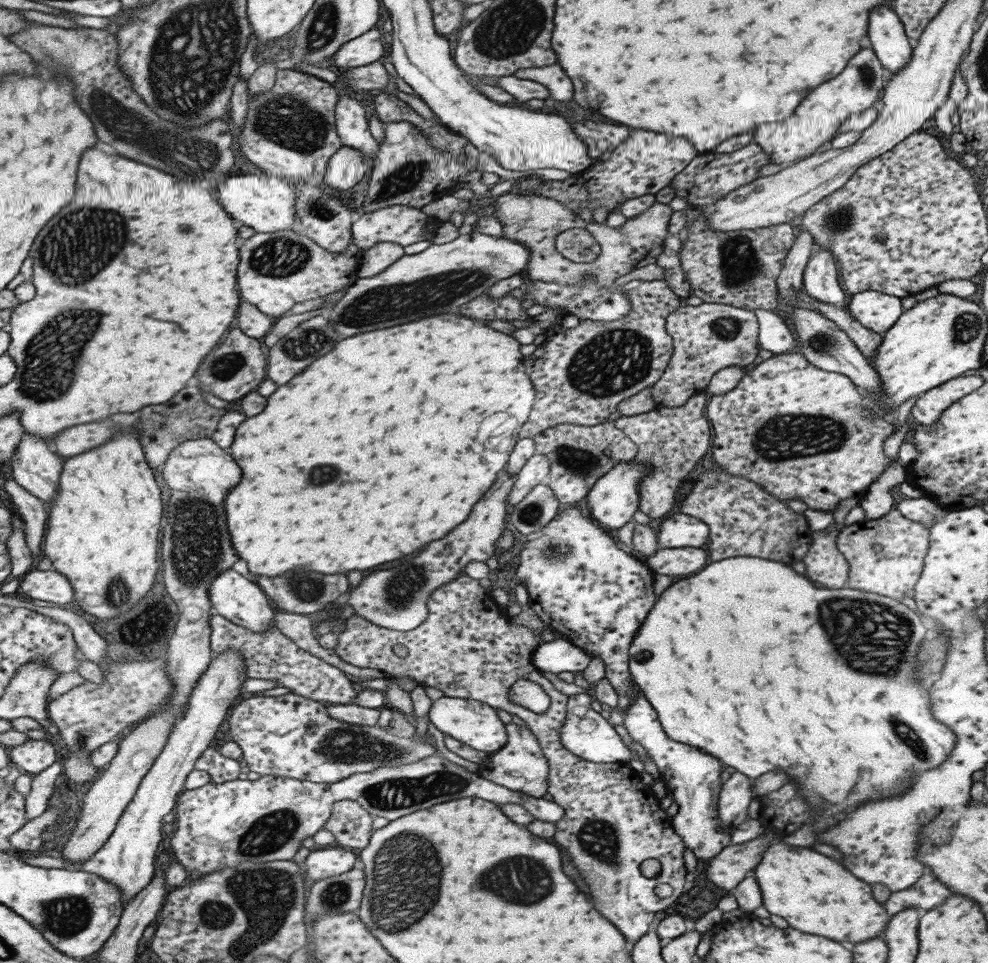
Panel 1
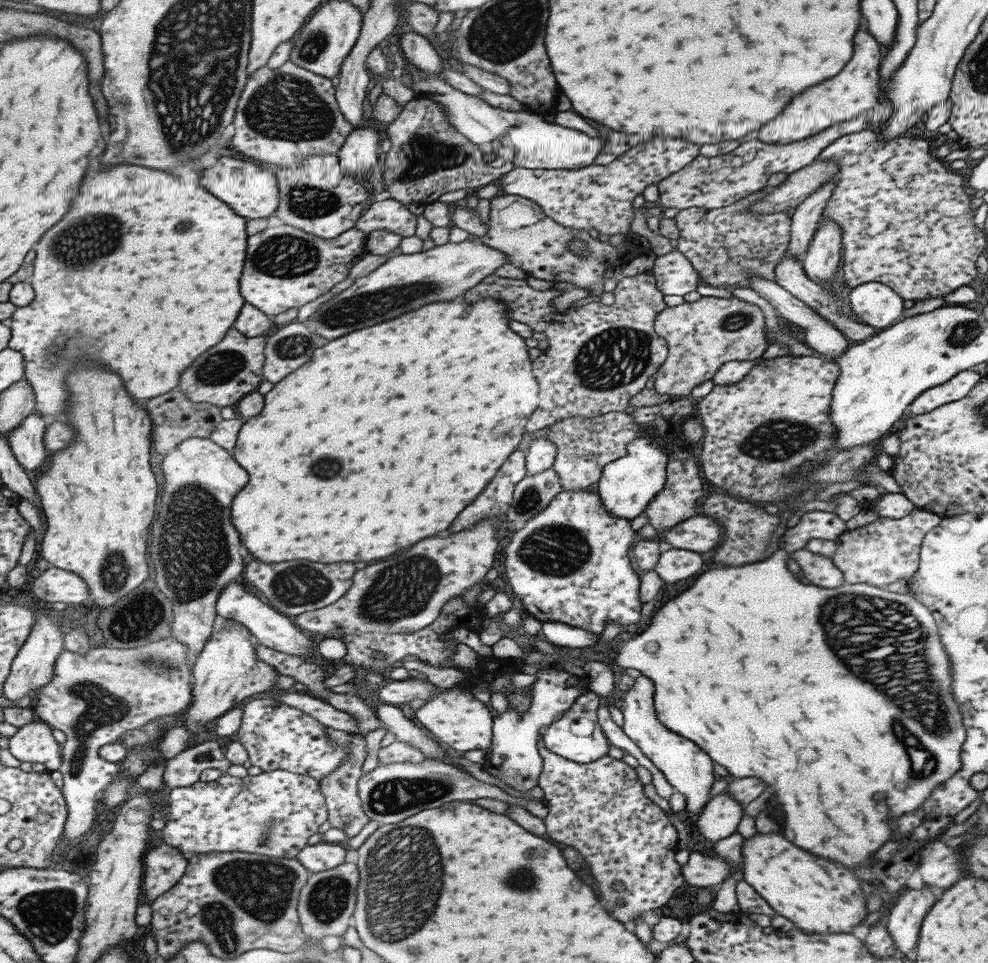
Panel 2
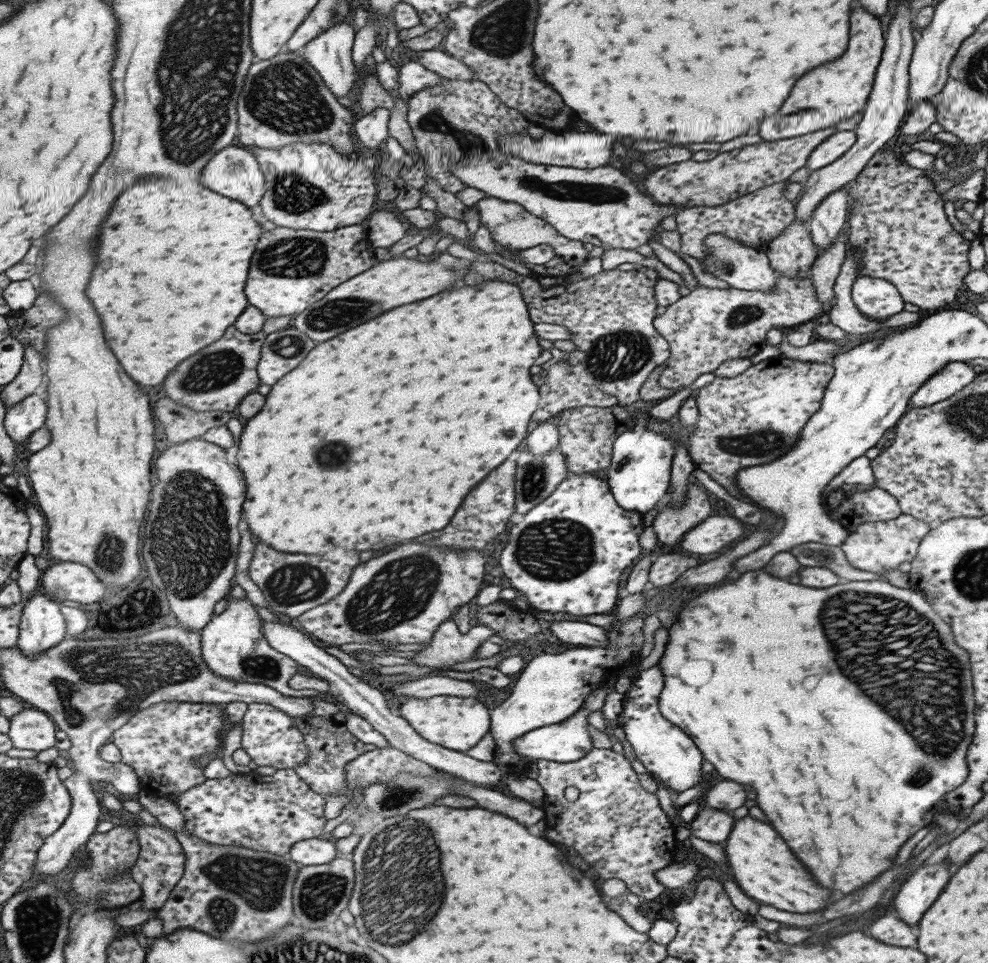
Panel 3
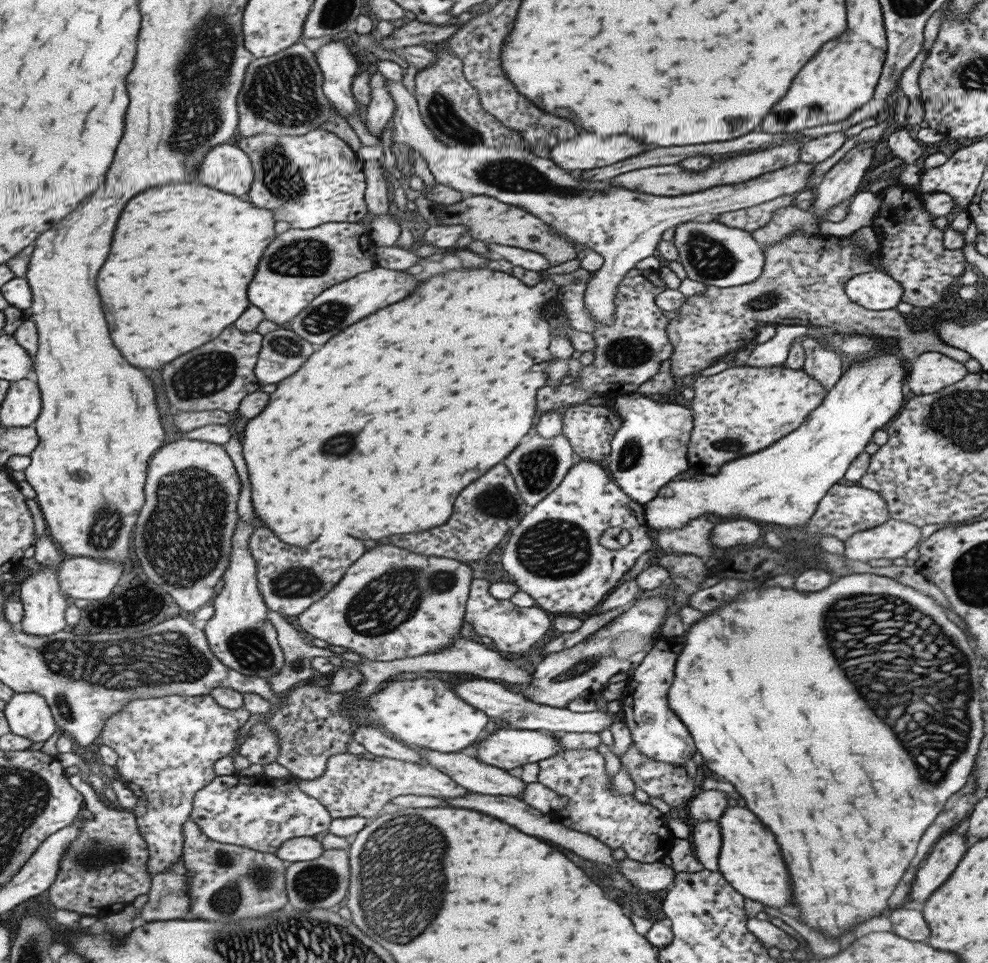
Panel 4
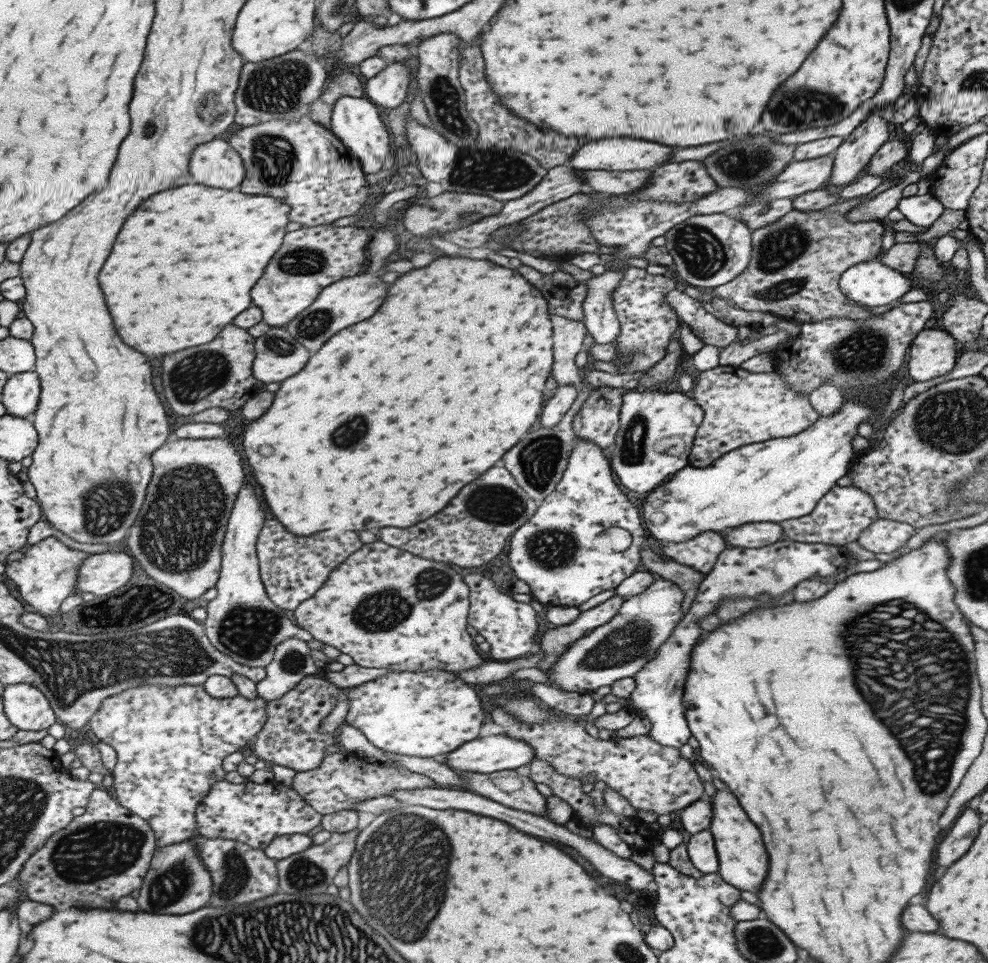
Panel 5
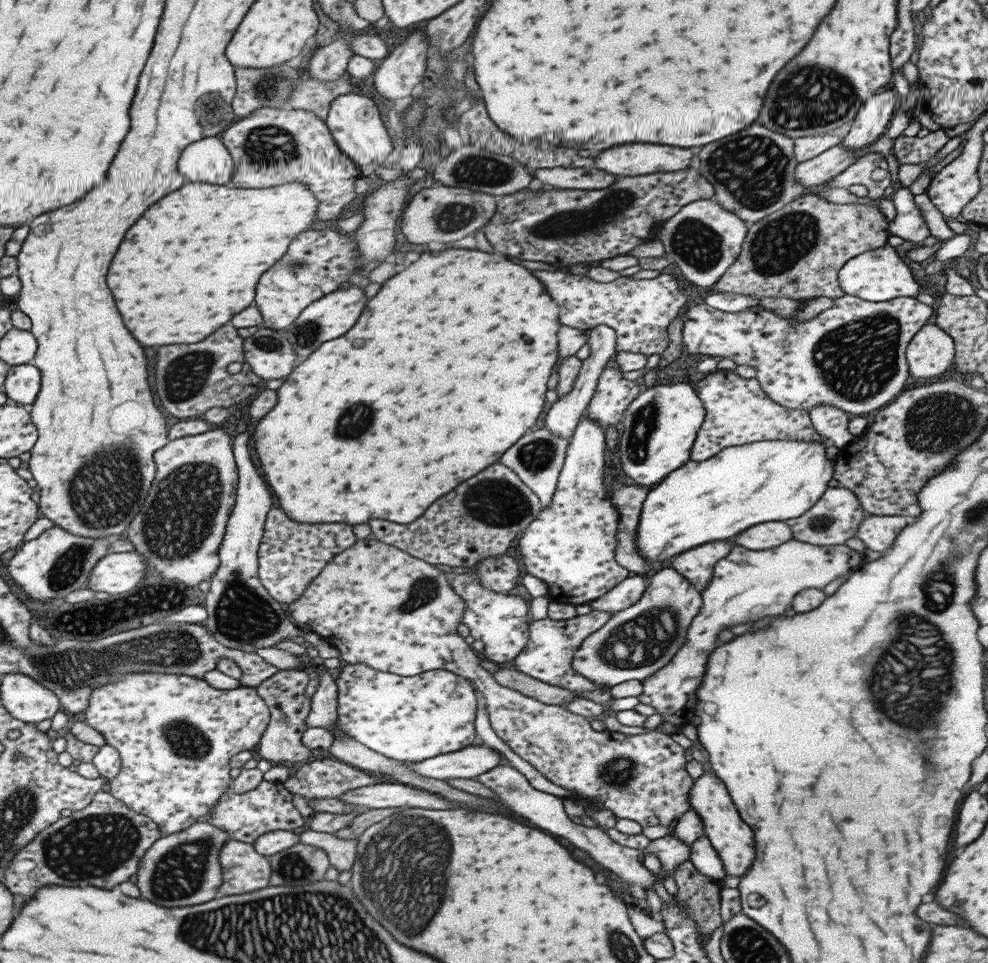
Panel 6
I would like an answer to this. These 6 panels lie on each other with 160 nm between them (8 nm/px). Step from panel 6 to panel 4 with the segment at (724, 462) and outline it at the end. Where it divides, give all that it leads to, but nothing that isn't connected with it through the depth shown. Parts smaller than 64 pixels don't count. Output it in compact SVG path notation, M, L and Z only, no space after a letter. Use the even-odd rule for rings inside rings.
M881 351L871 359L853 362L849 369L843 371L826 394L820 405L807 413L805 420L789 435L779 438L771 446L741 458L729 460L721 466L717 474L695 475L687 480L671 480L665 483L656 493L655 498L643 505L646 526L655 531L661 528L678 530L685 526L689 520L699 516L719 516L731 518L741 516L749 520L765 520L773 524L798 528L815 512L817 504L827 489L839 482L845 471L857 455L864 452L865 446L871 440L873 432L879 430L901 410L903 404L903 391L906 389L907 373L903 369L902 360L890 352Z

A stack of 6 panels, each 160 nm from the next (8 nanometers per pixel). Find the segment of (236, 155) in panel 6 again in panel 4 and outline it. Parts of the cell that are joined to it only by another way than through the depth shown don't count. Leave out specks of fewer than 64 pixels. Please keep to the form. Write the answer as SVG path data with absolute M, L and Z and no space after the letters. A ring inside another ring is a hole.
M311 129L302 135L259 133L241 137L237 146L249 157L253 180L247 196L257 208L269 208L290 228L311 229L325 223L357 223L368 209L364 201L363 162L332 132Z

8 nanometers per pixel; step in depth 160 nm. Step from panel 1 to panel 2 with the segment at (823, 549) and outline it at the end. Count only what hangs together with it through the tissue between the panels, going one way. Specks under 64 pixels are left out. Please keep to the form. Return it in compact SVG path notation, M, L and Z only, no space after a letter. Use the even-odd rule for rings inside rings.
M804 548L793 551L790 556L798 564L799 574L803 574L810 585L837 588L844 583L841 572L828 556L811 554Z

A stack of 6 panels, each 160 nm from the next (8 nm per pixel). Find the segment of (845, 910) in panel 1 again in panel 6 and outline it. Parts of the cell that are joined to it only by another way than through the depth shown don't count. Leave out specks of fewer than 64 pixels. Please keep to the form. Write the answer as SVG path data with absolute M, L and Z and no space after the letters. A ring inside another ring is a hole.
M710 771L693 780L688 792L690 810L701 819L704 835L721 859L724 874L741 876L753 860L753 832L743 824L735 805L732 803L725 785Z

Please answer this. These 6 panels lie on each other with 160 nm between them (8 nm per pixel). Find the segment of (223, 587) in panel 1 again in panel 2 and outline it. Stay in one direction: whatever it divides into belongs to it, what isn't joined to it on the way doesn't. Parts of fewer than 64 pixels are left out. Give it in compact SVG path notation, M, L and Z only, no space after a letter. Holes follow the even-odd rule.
M242 579L234 580L223 588L217 597L214 609L218 621L231 619L240 622L252 634L257 643L277 652L284 652L293 656L304 656L304 658L313 658L319 661L319 663L323 663L328 673L333 672L330 662L323 661L319 656L313 655L313 645L309 637L302 633L294 623L291 623L286 615L282 615L269 605L265 605L249 593Z

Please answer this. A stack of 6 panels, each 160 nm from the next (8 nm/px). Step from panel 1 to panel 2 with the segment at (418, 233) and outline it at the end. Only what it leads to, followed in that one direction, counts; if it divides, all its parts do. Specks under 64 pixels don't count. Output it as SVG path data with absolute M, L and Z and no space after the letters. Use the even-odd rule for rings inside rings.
M389 198L370 202L368 207L354 224L359 232L368 235L373 230L387 230L401 238L414 236L416 216L402 202Z

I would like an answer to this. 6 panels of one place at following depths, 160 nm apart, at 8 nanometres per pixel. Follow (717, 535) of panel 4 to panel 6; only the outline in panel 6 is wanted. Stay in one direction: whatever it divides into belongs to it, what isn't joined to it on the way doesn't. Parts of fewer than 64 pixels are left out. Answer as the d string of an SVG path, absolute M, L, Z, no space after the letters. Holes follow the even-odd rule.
M770 521L747 528L745 532L741 532L735 538L735 544L743 546L743 548L767 550L767 548L775 548L791 538L792 532L784 521Z

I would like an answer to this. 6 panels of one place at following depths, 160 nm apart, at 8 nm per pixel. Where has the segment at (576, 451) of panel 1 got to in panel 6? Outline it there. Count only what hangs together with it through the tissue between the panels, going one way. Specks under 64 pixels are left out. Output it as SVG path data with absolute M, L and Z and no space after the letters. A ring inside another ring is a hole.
M605 367L584 410L583 415L599 423L603 430L607 427L619 427L623 411L643 389L640 381L626 380L621 377L621 373L619 367Z

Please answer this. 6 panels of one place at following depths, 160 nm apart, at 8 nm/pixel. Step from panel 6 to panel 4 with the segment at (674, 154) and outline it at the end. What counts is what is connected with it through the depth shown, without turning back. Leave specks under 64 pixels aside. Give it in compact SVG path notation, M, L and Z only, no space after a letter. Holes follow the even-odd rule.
M579 134L549 148L549 160L565 171L591 170L643 152L645 146L629 136L599 138L593 134Z

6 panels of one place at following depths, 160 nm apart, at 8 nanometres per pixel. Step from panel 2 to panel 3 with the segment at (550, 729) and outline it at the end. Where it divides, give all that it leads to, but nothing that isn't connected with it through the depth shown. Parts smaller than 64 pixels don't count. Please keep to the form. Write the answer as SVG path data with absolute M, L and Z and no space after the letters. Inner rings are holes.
M599 686L595 690L592 690L578 710L565 720L562 720L560 723L550 724L549 726L535 728L535 730L530 730L518 736L518 738L512 742L514 752L519 756L527 756L532 762L537 759L551 760L560 763L571 763L579 760L585 753L588 753L589 750L593 748L590 743L589 733L587 733L586 726L588 722L585 720L586 716L589 713L600 710L605 696L607 696L611 690L611 687Z

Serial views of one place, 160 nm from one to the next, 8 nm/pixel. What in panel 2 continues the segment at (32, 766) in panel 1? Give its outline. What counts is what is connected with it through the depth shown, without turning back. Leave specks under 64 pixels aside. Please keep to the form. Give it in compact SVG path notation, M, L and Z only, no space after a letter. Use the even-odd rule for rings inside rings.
M41 720L17 727L17 731L8 738L8 750L20 762L39 762L49 771L57 771L61 766L59 746L51 735L51 727Z

